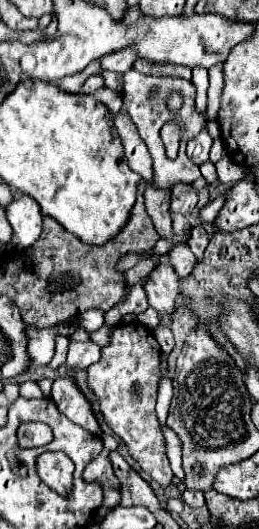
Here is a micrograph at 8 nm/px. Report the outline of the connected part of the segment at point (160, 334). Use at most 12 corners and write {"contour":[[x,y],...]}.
{"contour":[[170,326],[154,330],[162,352],[172,352],[174,334]]}

